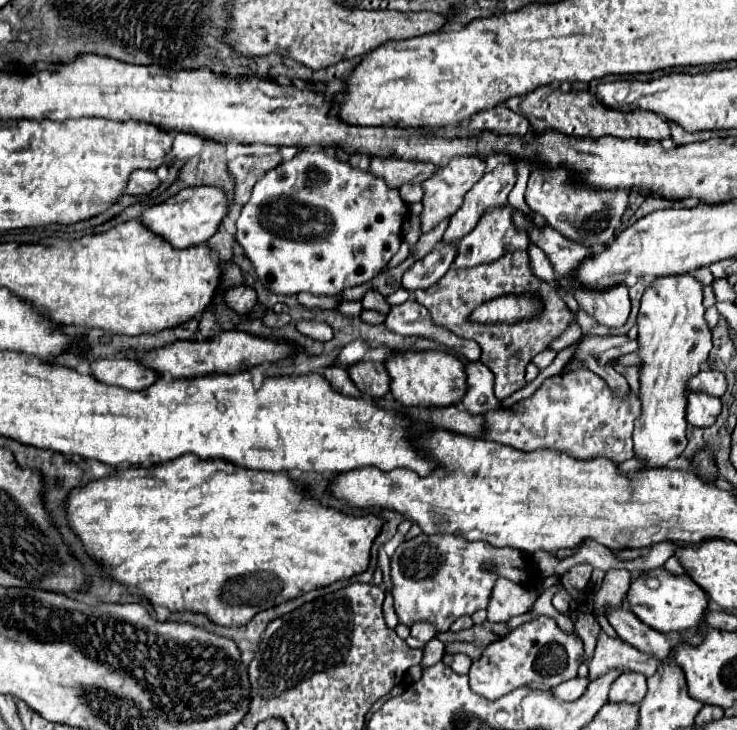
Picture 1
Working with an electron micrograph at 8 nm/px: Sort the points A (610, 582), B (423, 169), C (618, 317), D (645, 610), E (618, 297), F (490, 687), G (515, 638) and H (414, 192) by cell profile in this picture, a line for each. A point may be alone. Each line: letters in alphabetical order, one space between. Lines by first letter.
A
B
C E
D
F G
H

